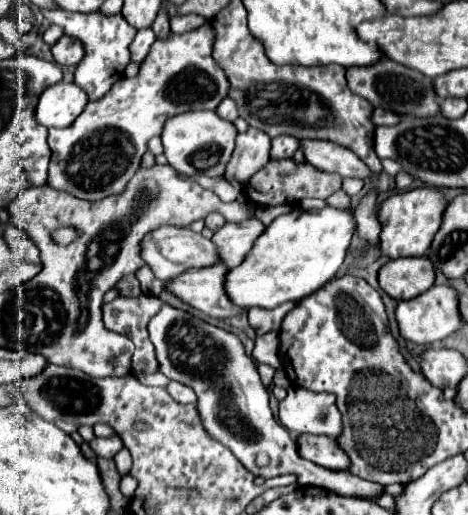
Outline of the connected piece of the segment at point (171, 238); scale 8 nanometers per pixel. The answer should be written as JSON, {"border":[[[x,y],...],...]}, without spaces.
{"border":[[[157,227],[157,231],[151,231],[141,241],[141,257],[145,259],[145,265],[151,267],[153,275],[161,281],[169,281],[189,267],[207,267],[219,261],[215,245],[189,227]]]}

